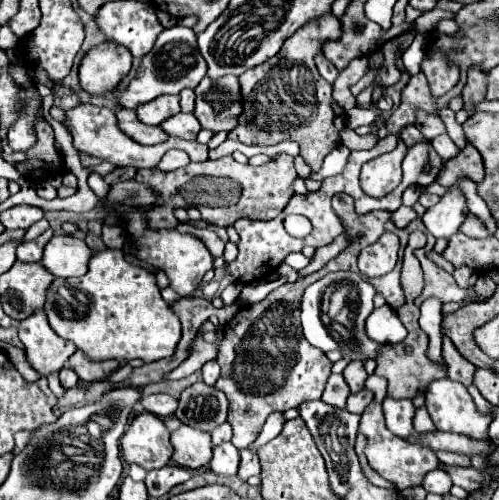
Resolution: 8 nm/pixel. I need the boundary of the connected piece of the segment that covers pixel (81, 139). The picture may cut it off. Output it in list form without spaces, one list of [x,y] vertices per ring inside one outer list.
[[[79,104],[71,110],[65,110],[65,122],[63,126],[69,130],[73,138],[73,148],[77,152],[107,160],[115,166],[135,166],[135,168],[155,168],[157,162],[163,158],[163,154],[171,148],[185,150],[191,156],[191,162],[205,162],[207,160],[207,146],[199,144],[197,140],[183,140],[183,138],[169,138],[167,142],[143,146],[135,140],[131,140],[127,134],[123,134],[117,126],[115,112],[109,108],[97,108],[93,104]]]

